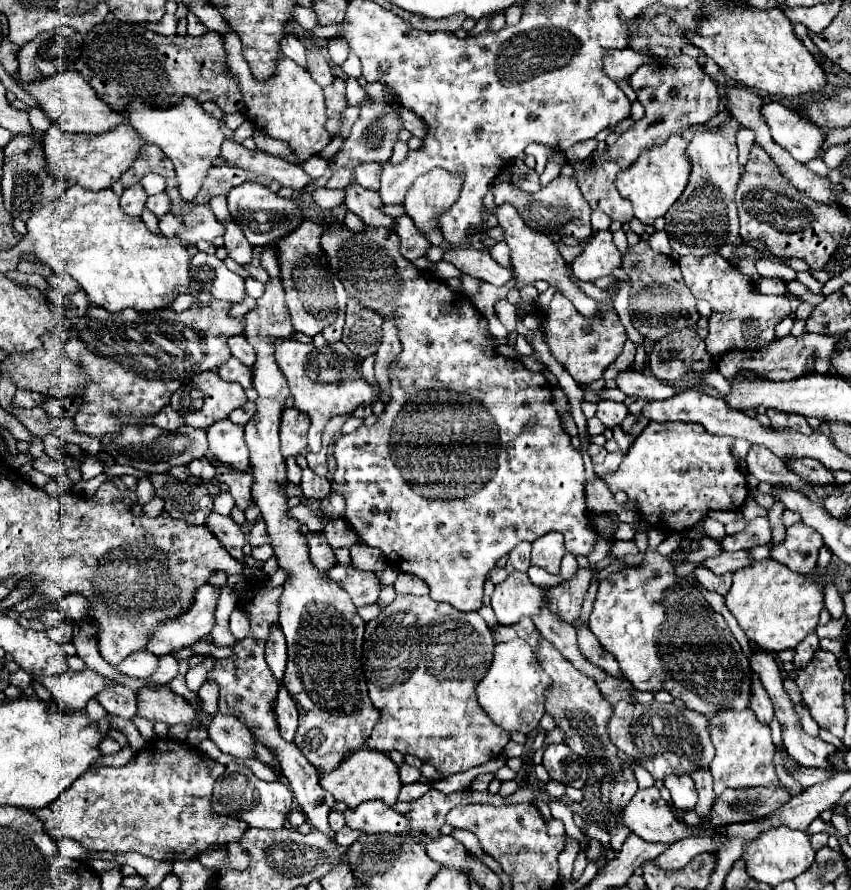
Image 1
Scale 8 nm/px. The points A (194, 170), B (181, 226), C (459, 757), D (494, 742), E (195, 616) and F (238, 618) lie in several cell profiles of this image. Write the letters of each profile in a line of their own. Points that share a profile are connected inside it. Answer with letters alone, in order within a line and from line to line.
A
B
C D
E
F

